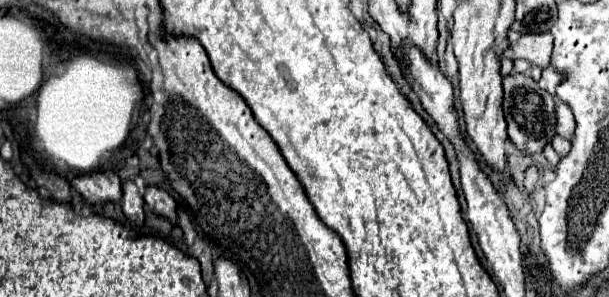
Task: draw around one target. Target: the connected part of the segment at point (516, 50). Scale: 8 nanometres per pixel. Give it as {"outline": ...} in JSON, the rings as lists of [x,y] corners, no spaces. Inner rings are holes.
{"outline":[[[550,33],[526,34],[522,34],[518,41],[514,41],[501,57],[526,59],[532,65],[546,69],[550,63],[550,53],[552,53],[552,35]]]}

